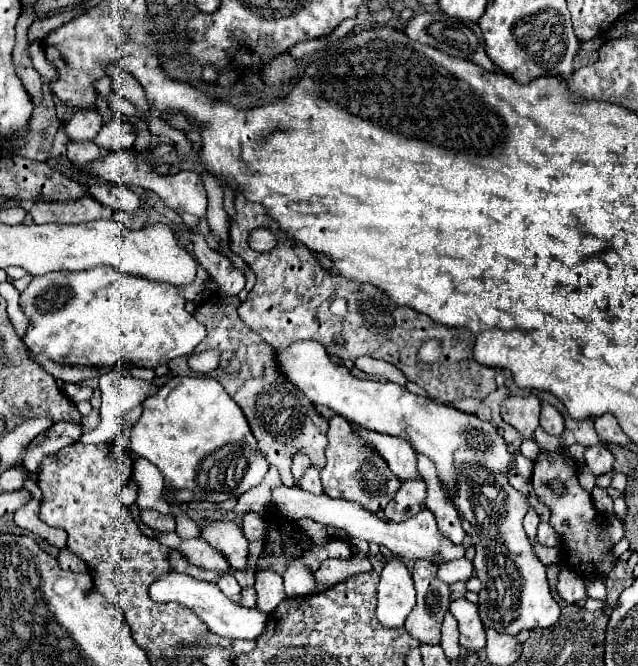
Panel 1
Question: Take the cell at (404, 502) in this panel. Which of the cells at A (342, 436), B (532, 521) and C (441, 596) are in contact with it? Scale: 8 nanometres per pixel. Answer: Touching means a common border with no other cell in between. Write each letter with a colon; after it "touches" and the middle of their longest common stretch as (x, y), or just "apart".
A: touches (393, 496)
B: apart
C: apart

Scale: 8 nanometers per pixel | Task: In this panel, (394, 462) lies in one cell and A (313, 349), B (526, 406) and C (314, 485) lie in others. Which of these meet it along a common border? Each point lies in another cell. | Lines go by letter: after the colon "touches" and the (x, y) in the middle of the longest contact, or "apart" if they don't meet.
A: touches (388, 434)
B: apart
C: apart

